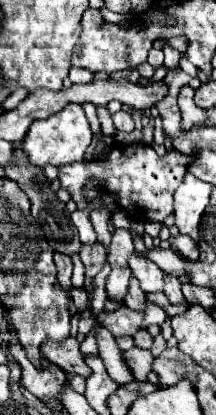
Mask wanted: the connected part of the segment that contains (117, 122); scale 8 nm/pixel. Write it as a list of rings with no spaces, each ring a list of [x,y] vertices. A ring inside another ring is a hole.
[[[118,111],[112,115],[112,121],[114,121],[114,127],[118,131],[134,131],[134,121],[130,117],[130,113],[126,111]]]

